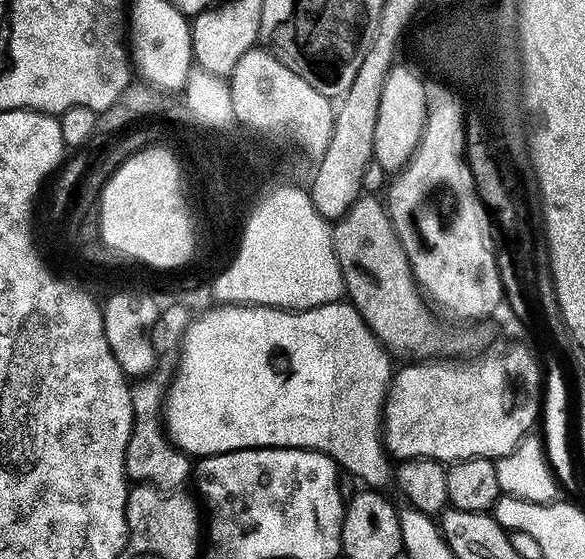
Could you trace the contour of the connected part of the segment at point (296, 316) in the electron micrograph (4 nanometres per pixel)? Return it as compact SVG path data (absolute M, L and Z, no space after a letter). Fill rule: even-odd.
M351 302L323 304L304 311L285 311L283 308L267 308L261 304L221 304L208 308L200 317L189 319L184 338L180 341L180 358L174 375L164 394L162 423L175 448L187 452L189 457L213 456L223 452L233 452L243 448L308 448L311 452L321 452L331 458L341 469L361 480L361 485L372 490L380 490L384 483L394 476L393 465L382 439L382 413L384 398L388 395L388 385L394 375L394 364L388 361L389 353L361 318L359 310Z

